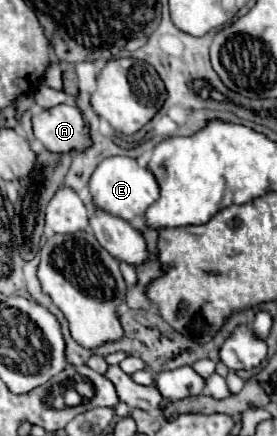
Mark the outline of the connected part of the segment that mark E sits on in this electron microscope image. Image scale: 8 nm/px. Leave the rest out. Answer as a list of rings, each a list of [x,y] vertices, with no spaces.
[[[129,156],[105,158],[91,176],[89,192],[91,192],[93,206],[101,210],[109,210],[111,214],[125,218],[127,222],[133,222],[139,216],[143,216],[145,210],[159,198],[159,186],[157,186],[153,172],[149,168],[139,166],[137,160]]]

